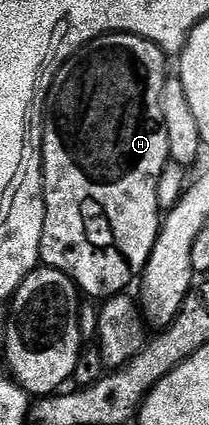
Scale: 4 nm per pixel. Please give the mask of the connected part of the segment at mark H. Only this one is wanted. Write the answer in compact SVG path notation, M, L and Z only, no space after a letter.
M110 33L100 35L90 41L86 47L76 51L63 66L57 70L57 76L48 84L47 94L43 99L43 134L41 137L41 173L43 176L43 194L45 197L45 220L43 221L43 237L41 238L40 262L46 267L61 271L75 284L82 296L93 301L106 301L115 295L128 292L129 286L142 274L152 247L160 233L163 212L159 205L159 177L163 169L171 162L167 145L167 125L163 121L163 89L167 72L165 72L167 56L151 41L138 35L122 35Z

